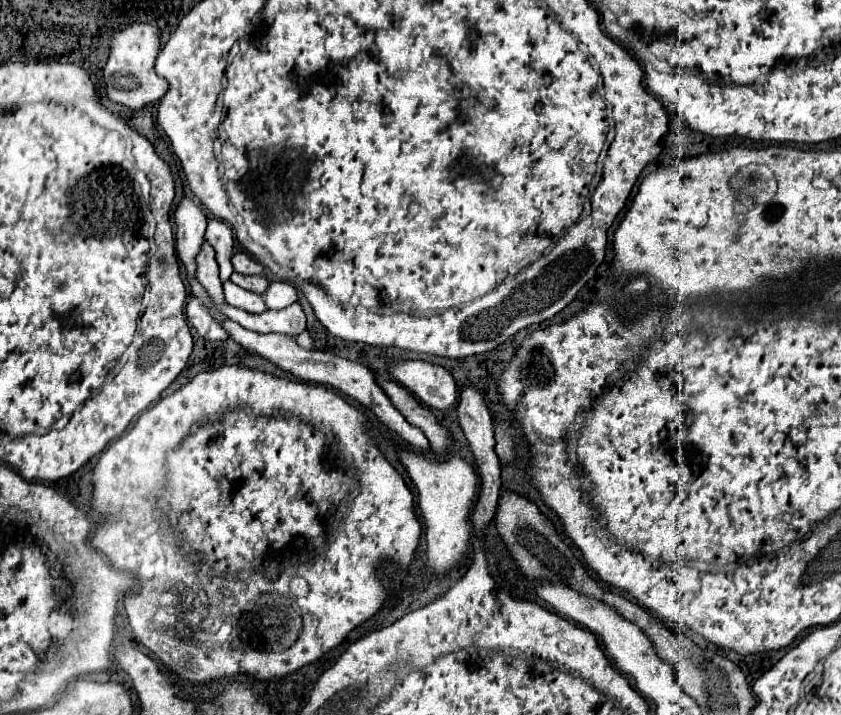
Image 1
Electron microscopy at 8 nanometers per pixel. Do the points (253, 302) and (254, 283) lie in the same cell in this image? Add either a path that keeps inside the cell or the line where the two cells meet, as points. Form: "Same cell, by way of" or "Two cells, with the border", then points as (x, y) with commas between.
Two cells, with the border (230, 279), (231, 282), (245, 290), (263, 295)

